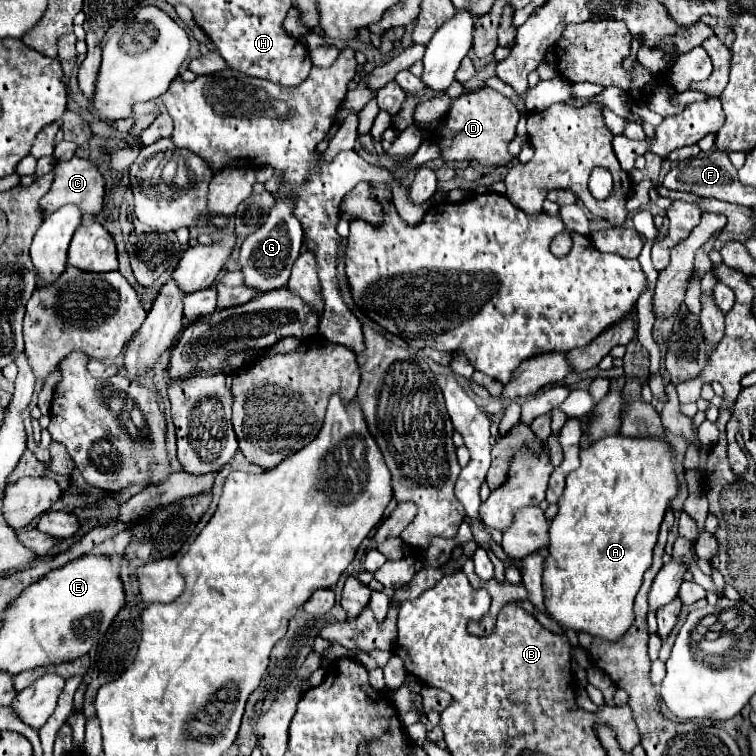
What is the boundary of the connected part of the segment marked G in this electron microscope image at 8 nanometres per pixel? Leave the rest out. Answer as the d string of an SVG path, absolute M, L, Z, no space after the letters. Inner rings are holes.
M276 196L276 202L268 214L268 220L250 236L240 246L240 270L244 274L244 286L254 288L258 292L270 292L270 290L280 290L288 284L290 270L300 256L302 248L302 224L294 216L294 196Z

